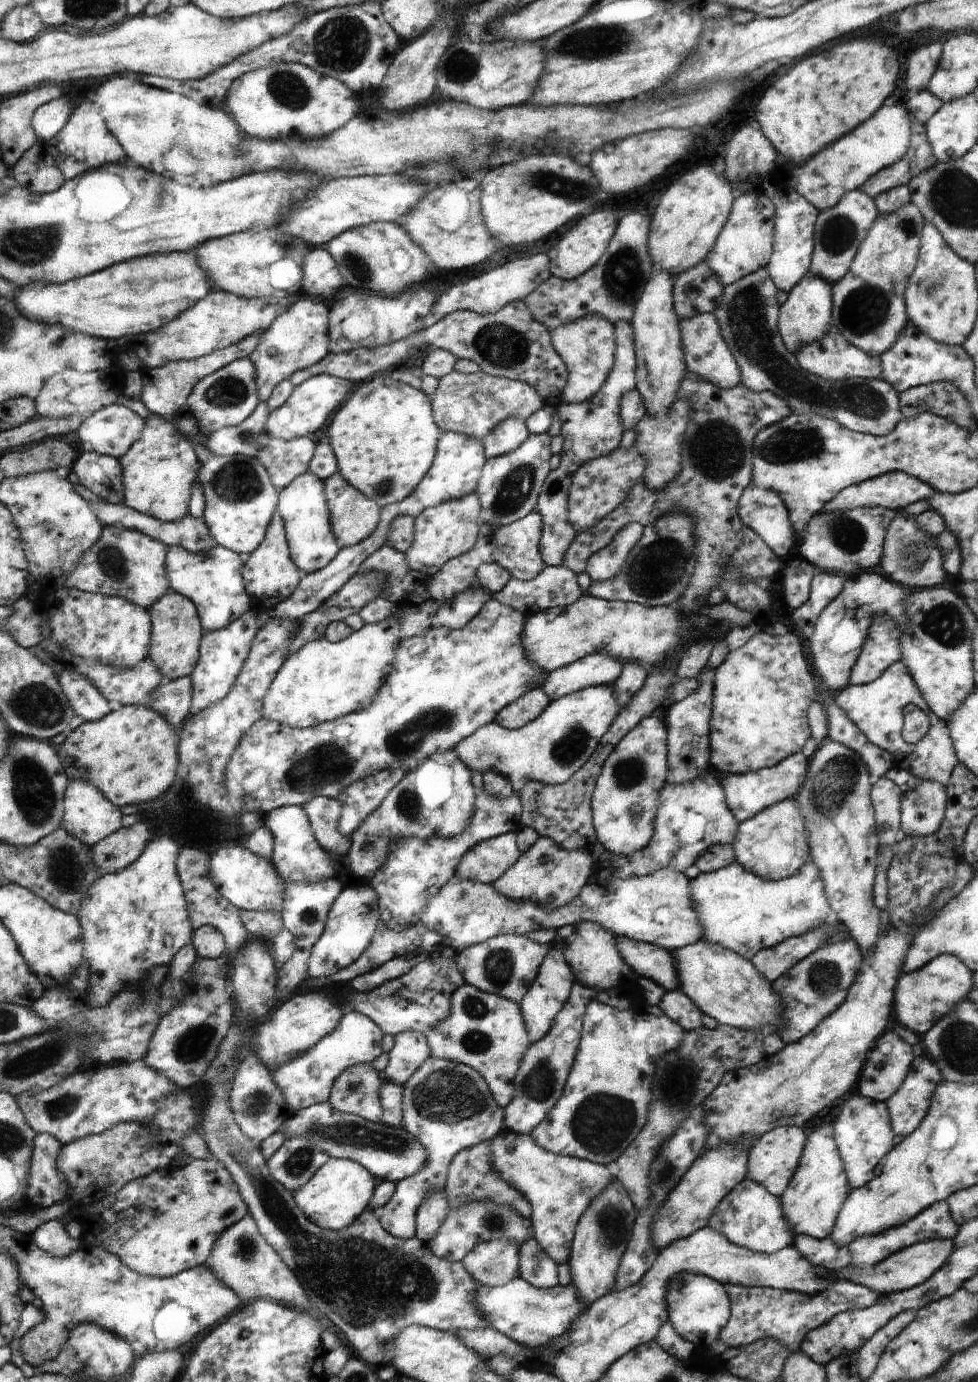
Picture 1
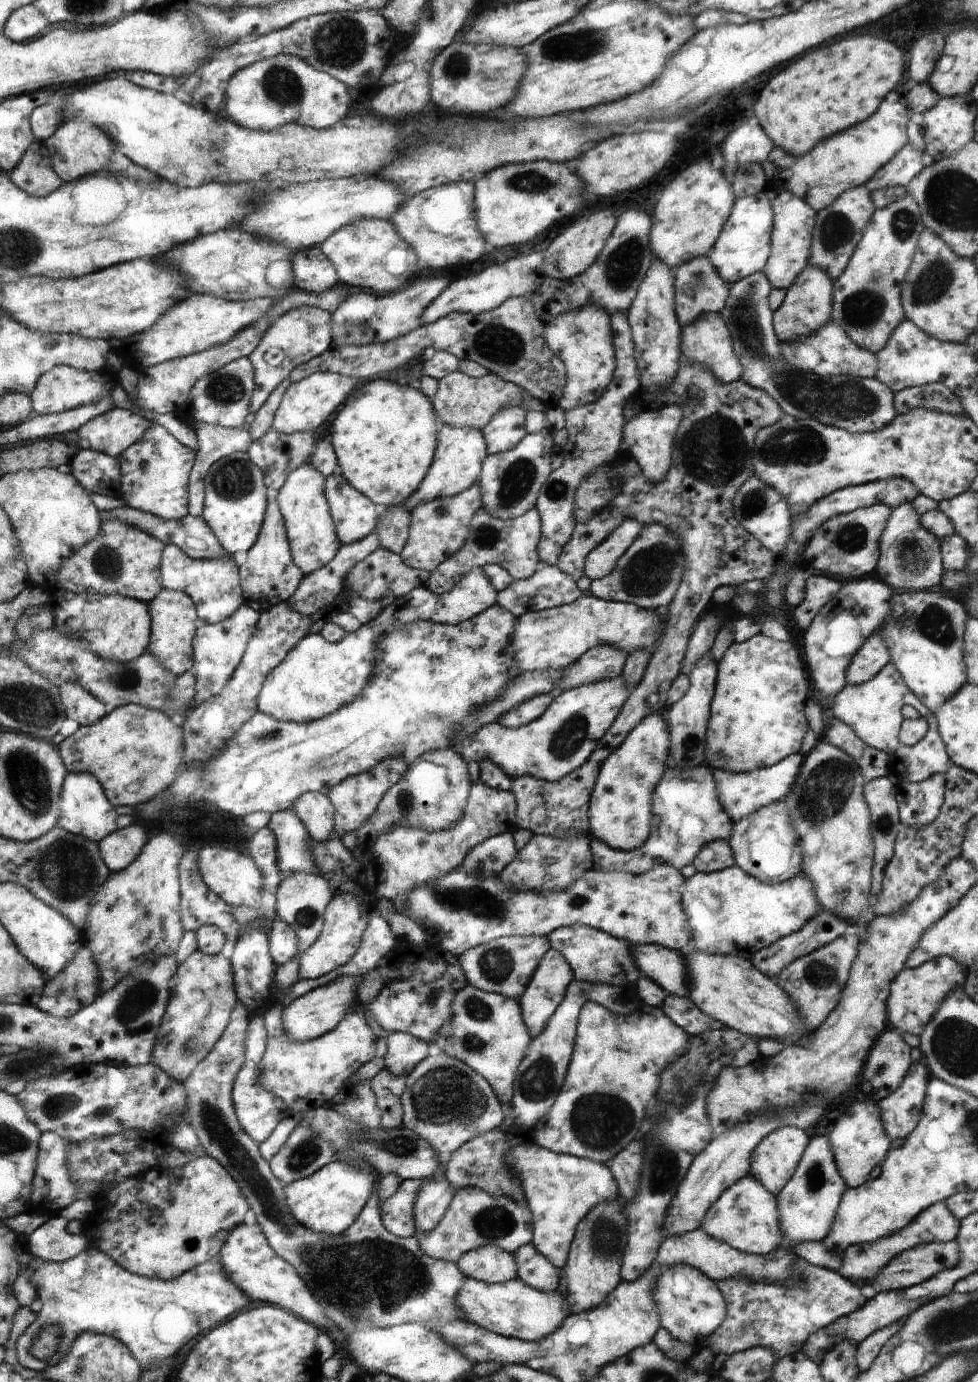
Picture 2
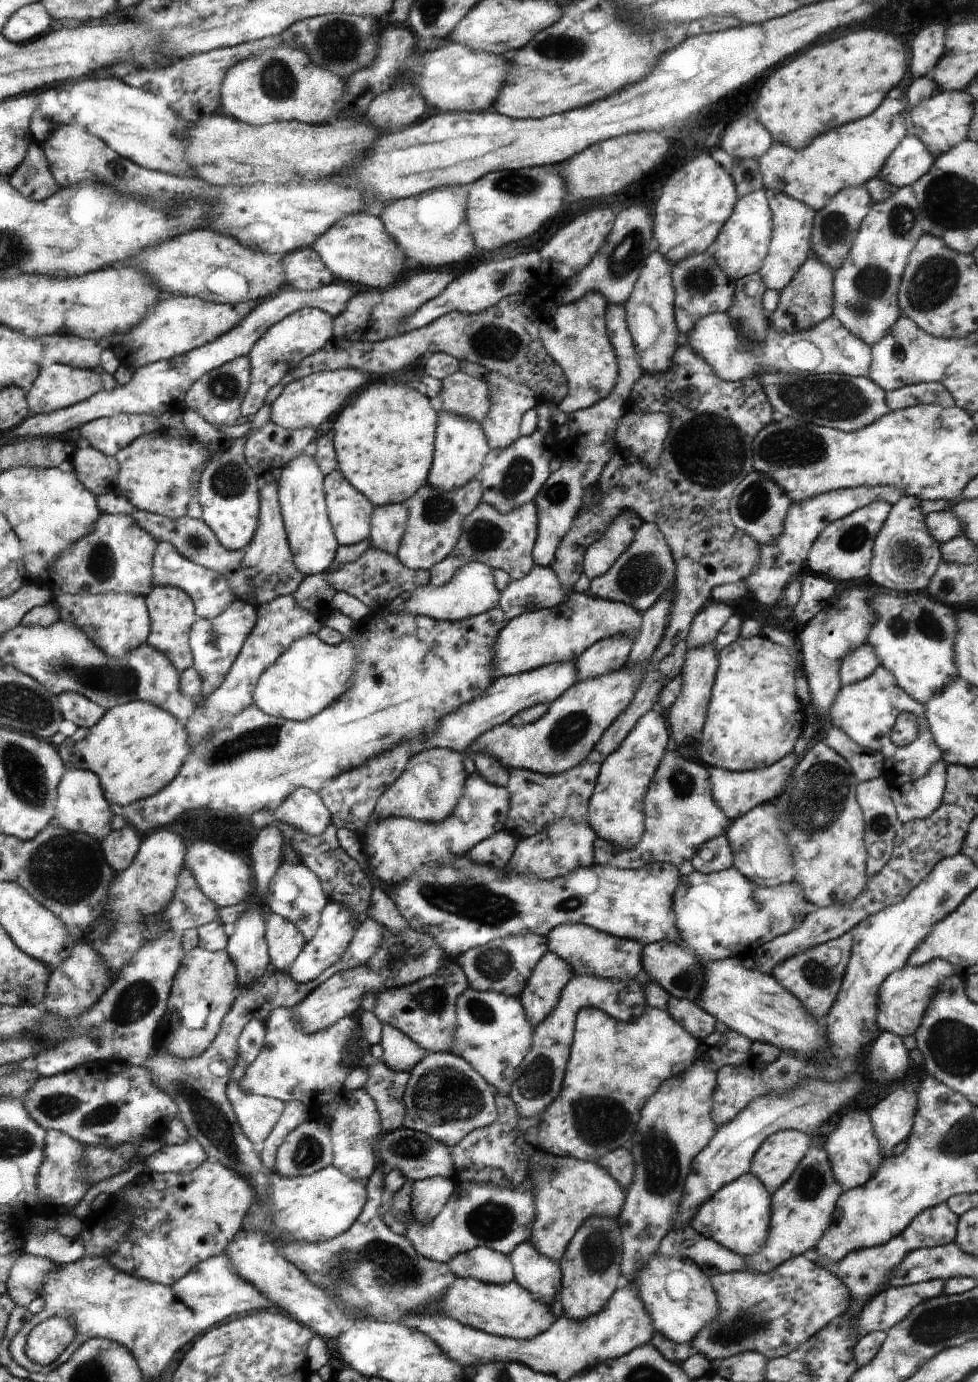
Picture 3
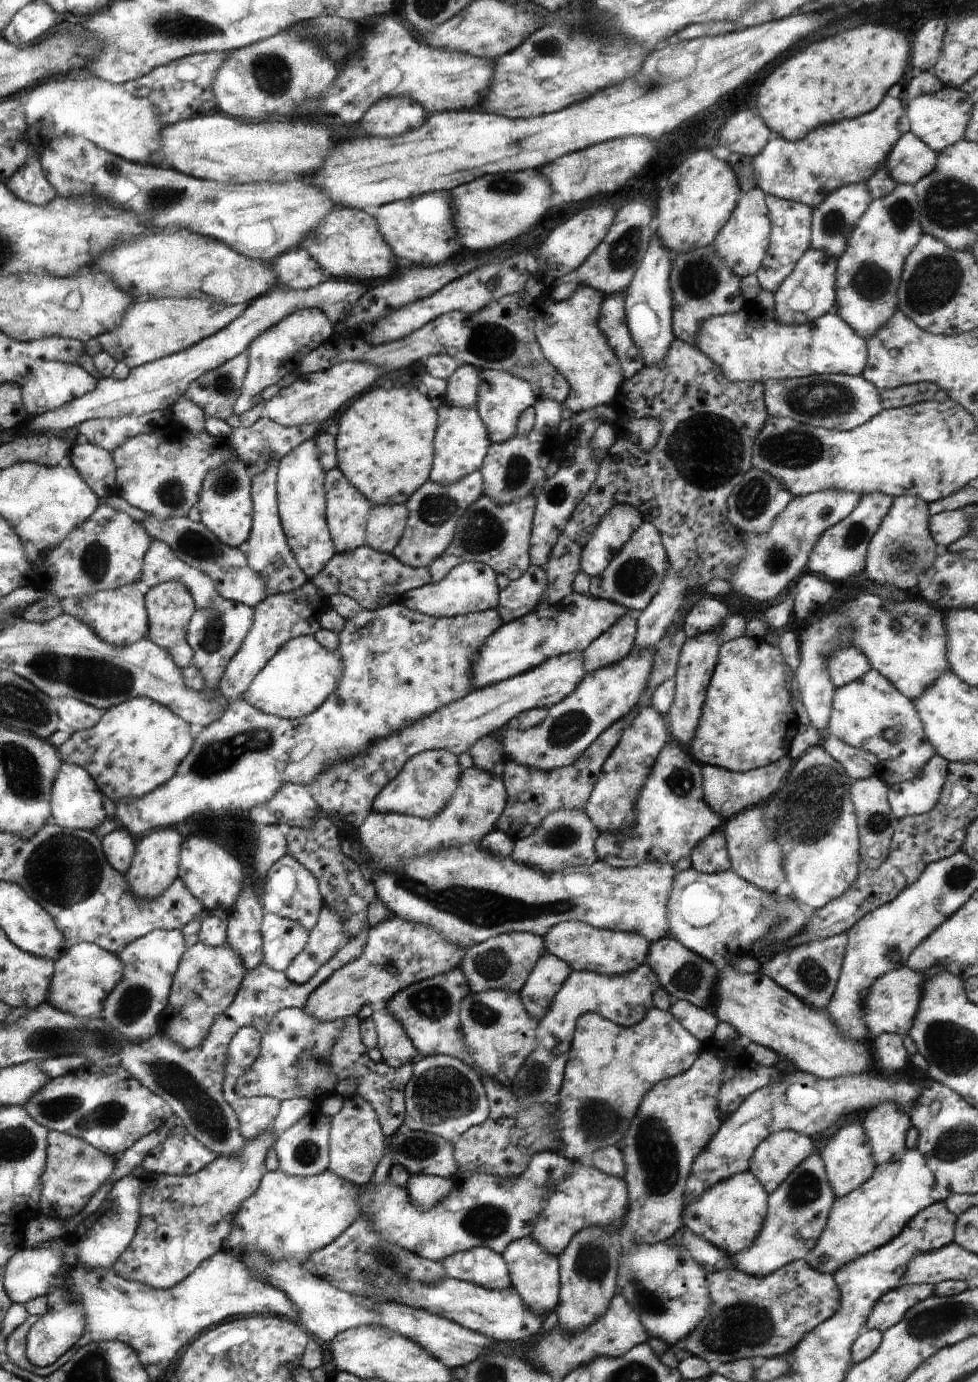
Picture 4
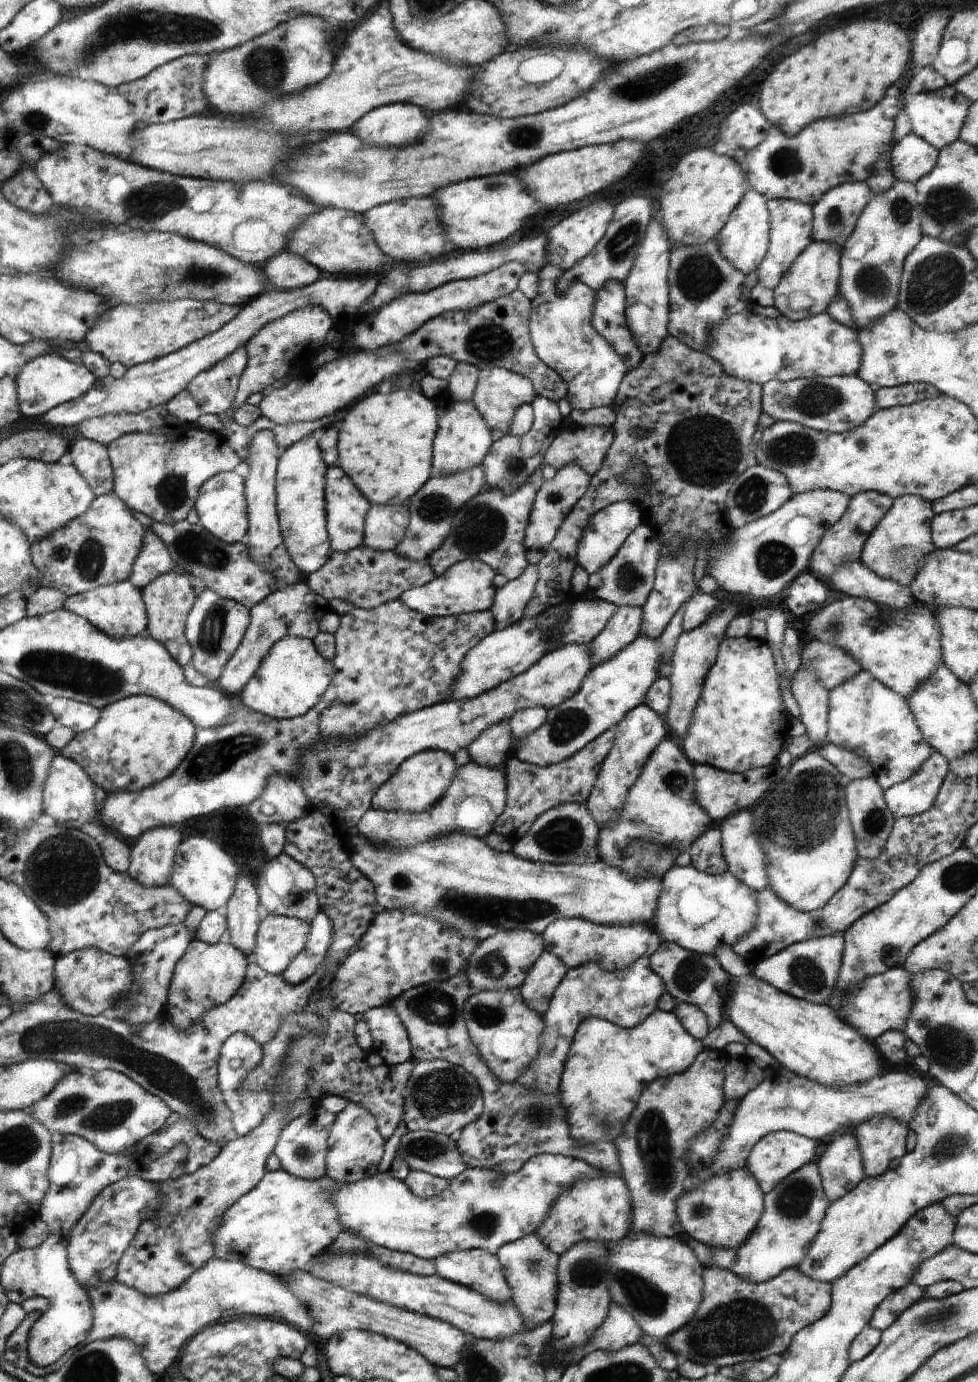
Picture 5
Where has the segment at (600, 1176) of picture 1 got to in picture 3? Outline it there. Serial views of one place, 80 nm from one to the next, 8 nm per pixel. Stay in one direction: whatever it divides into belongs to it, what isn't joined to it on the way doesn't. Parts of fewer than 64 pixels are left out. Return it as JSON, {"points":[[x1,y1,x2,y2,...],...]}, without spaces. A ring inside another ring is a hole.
{"points":[[536,1151,529,1160,528,1176,535,1175,536,1224,532,1232,532,1244,538,1252,552,1260,564,1259,570,1239,580,1225,590,1216,618,1217,624,1206,627,1190,618,1180,595,1161,583,1161,574,1157,557,1157]]}

